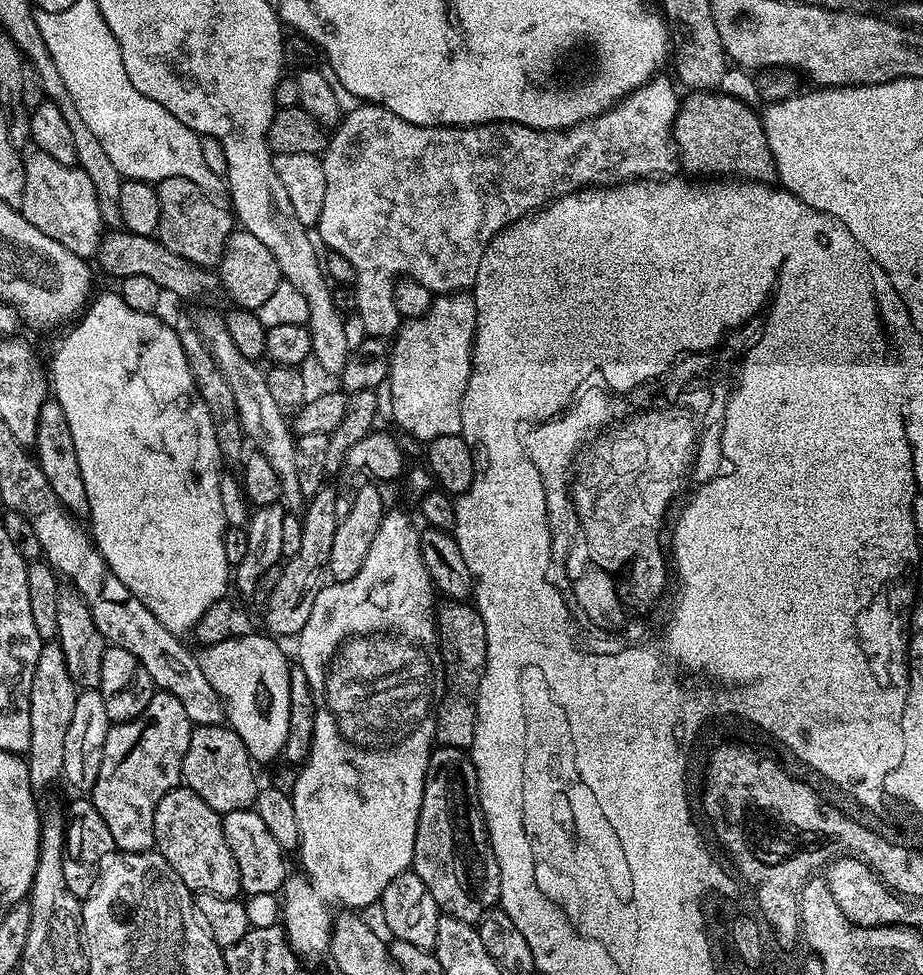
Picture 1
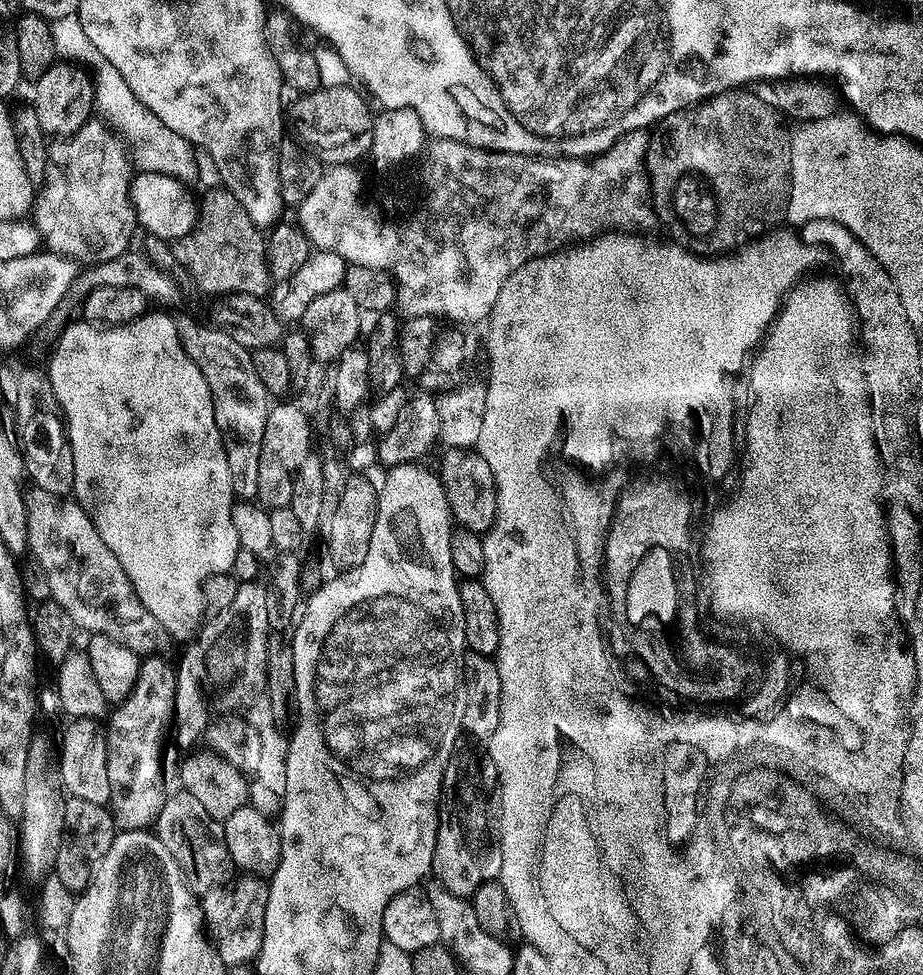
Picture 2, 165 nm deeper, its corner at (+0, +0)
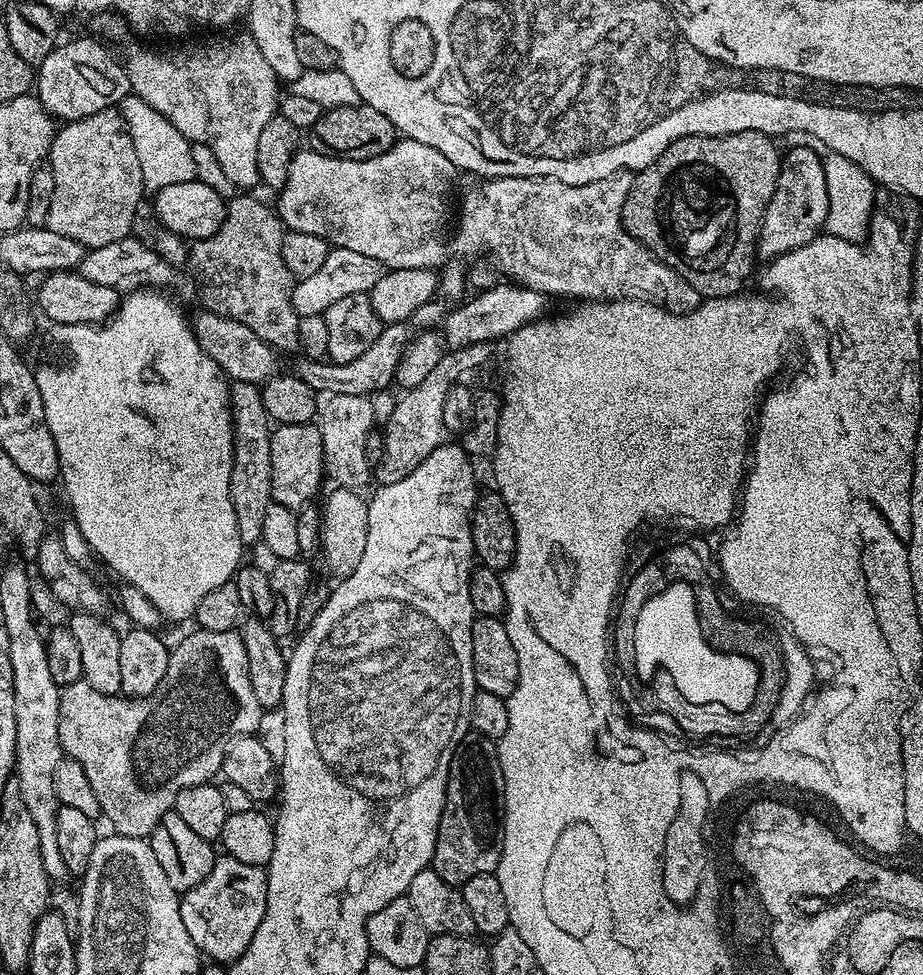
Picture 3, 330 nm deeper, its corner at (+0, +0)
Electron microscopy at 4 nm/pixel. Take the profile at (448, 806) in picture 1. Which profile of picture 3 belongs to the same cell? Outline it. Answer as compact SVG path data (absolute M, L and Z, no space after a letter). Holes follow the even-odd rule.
M468 734L458 742L450 758L446 798L430 865L438 878L453 886L463 886L478 874L495 873L500 865L503 818L504 779L497 741Z

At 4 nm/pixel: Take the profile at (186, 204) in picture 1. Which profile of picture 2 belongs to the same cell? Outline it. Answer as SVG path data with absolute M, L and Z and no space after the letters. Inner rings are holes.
M209 188L198 200L196 225L182 239L171 245L174 256L192 277L195 287L204 292L233 294L245 292L267 297L270 277L266 261L265 233L242 210L238 198L227 188Z

